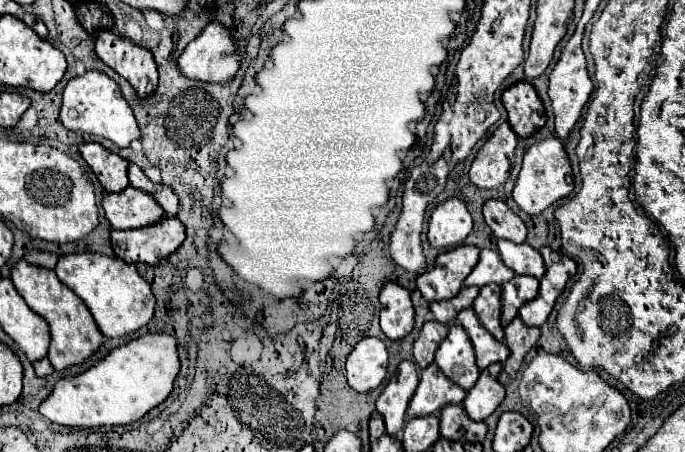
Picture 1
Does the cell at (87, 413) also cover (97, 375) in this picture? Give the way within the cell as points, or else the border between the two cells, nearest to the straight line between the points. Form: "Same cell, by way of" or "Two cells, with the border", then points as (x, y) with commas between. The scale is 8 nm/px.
Same cell, by way of (93, 396)

